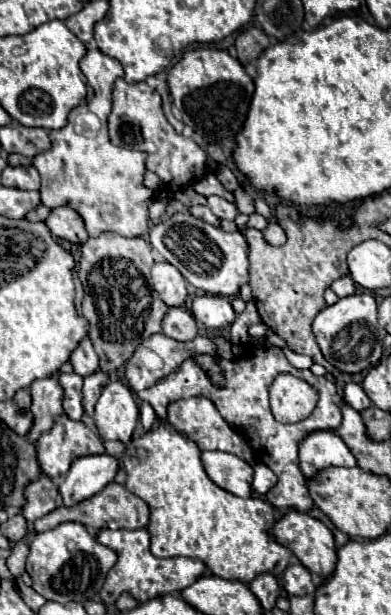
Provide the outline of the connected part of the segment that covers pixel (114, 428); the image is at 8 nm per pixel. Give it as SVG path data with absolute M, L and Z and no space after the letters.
M110 381L102 389L94 409L94 423L100 437L128 443L138 425L138 419L140 411L132 391L120 381Z

